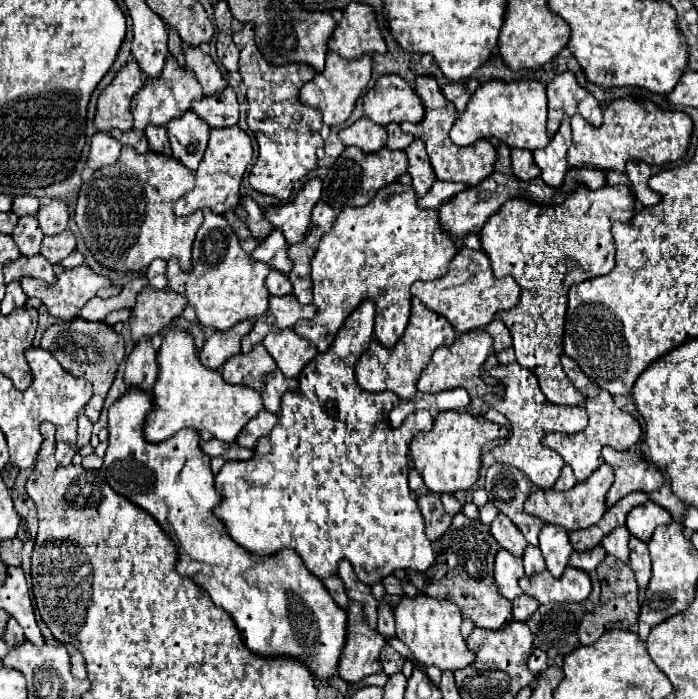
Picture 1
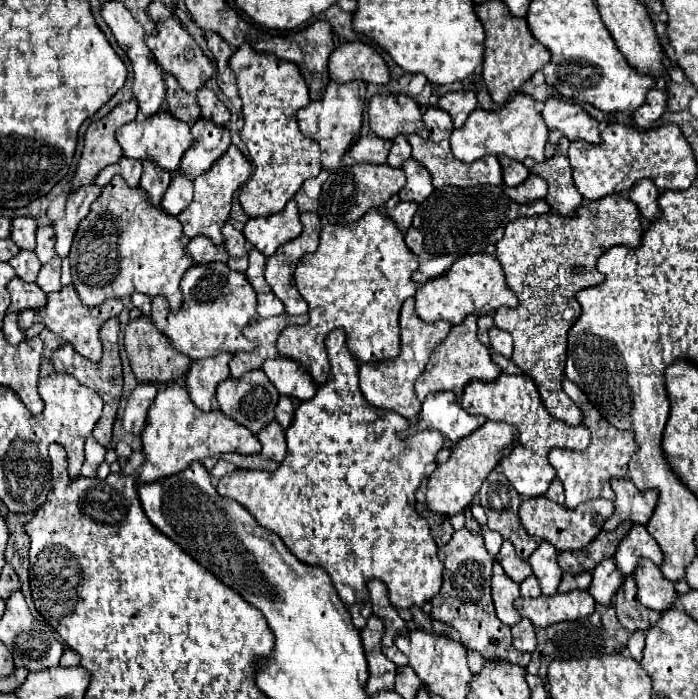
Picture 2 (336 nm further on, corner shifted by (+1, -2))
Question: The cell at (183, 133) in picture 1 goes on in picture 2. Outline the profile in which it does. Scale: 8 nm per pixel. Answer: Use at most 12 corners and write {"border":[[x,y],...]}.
{"border":[[175,172],[161,200],[163,212],[179,216],[193,200],[193,182]]}

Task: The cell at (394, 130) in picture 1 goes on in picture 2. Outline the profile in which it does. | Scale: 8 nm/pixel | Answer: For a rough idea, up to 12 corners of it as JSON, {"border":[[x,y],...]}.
{"border":[[405,136],[393,140],[387,164],[401,168],[411,158],[411,146]]}

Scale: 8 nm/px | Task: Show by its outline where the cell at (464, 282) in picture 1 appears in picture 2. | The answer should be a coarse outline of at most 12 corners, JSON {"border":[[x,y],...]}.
{"border":[[467,254],[419,286],[423,322],[517,306],[495,256]]}

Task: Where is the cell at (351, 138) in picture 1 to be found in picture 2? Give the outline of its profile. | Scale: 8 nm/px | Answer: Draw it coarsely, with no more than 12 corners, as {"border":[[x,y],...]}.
{"border":[[363,136],[351,146],[349,156],[363,164],[383,164],[391,140]]}

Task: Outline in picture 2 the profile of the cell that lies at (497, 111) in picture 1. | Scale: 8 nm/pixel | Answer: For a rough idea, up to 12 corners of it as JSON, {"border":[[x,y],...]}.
{"border":[[529,94],[471,112],[451,134],[461,162],[545,160],[547,126]]}

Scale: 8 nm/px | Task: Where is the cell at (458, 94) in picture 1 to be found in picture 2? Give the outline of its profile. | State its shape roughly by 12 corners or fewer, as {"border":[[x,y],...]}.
{"border":[[449,92],[437,108],[451,116],[455,128],[477,108],[473,92]]}

